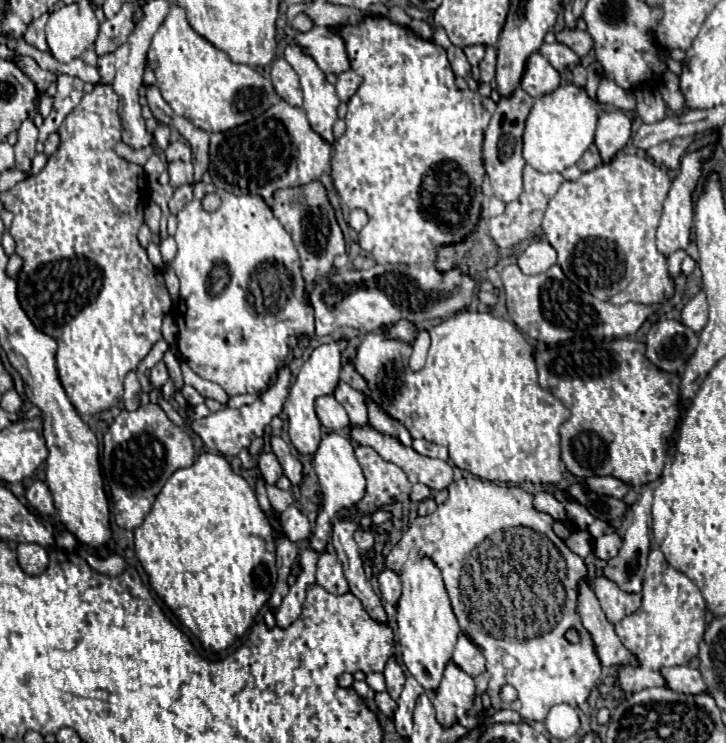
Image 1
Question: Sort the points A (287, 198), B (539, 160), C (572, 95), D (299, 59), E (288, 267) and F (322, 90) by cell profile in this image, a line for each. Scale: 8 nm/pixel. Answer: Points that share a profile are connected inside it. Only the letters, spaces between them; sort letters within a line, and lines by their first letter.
A
B C
D F
E

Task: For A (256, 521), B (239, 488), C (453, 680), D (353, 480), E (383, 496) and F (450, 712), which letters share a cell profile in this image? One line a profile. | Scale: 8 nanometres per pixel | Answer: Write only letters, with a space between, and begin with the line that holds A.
A B
C F
D
E

